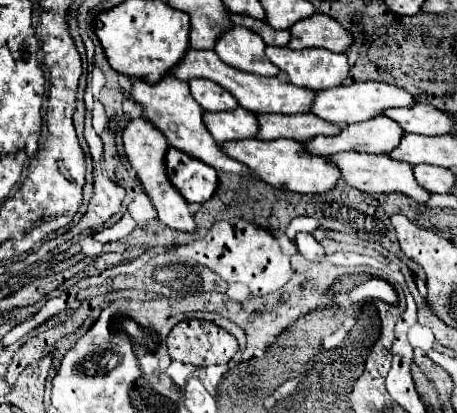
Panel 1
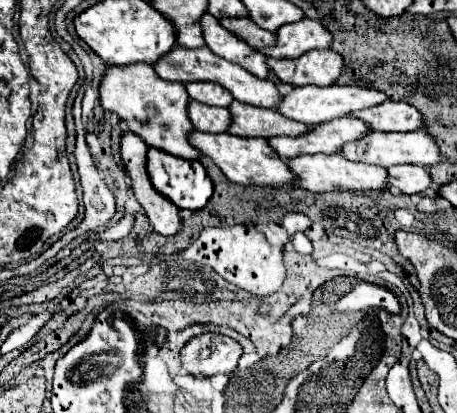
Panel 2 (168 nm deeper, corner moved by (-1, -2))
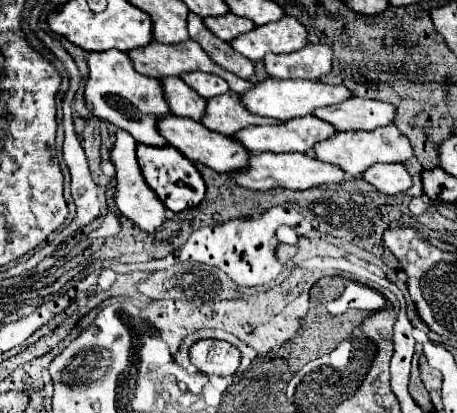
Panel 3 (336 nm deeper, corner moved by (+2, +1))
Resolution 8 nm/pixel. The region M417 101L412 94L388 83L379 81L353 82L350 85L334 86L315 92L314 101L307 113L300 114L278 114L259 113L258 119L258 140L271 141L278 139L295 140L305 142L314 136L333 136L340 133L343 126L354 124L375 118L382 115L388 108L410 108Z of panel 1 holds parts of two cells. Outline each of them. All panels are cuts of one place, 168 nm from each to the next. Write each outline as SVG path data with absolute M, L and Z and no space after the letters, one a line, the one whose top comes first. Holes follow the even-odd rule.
M364 81L315 92L314 101L311 101L309 111L314 114L314 117L343 127L347 124L363 122L363 120L380 116L388 108L410 108L416 103L417 101L414 100L412 94L403 88L379 81Z
M310 111L300 114L259 113L256 119L258 140L264 141L289 139L303 143L314 136L333 136L342 130L341 126L314 117Z

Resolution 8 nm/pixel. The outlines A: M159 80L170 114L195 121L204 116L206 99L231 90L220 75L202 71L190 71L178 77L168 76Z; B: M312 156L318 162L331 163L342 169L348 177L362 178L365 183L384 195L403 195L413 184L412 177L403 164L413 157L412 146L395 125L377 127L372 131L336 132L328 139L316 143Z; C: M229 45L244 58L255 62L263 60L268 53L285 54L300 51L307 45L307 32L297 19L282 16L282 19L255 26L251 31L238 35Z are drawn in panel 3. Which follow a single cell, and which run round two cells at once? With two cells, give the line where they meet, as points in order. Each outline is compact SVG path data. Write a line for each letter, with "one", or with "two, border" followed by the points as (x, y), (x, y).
A: two, border (179, 75), (186, 84), (205, 99)
B: two, border (402, 164), (400, 162), (375, 163), (361, 177)
C: one

